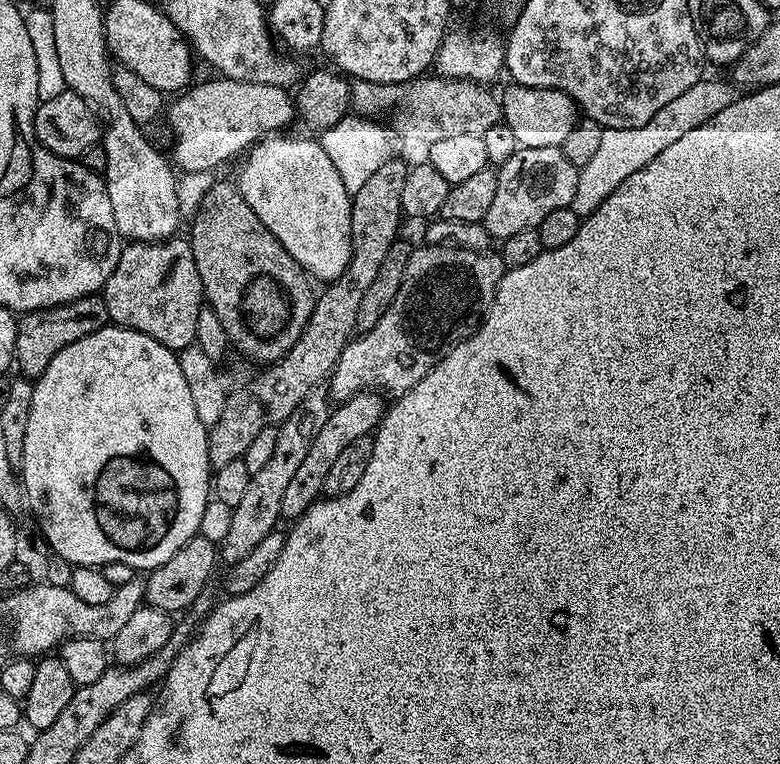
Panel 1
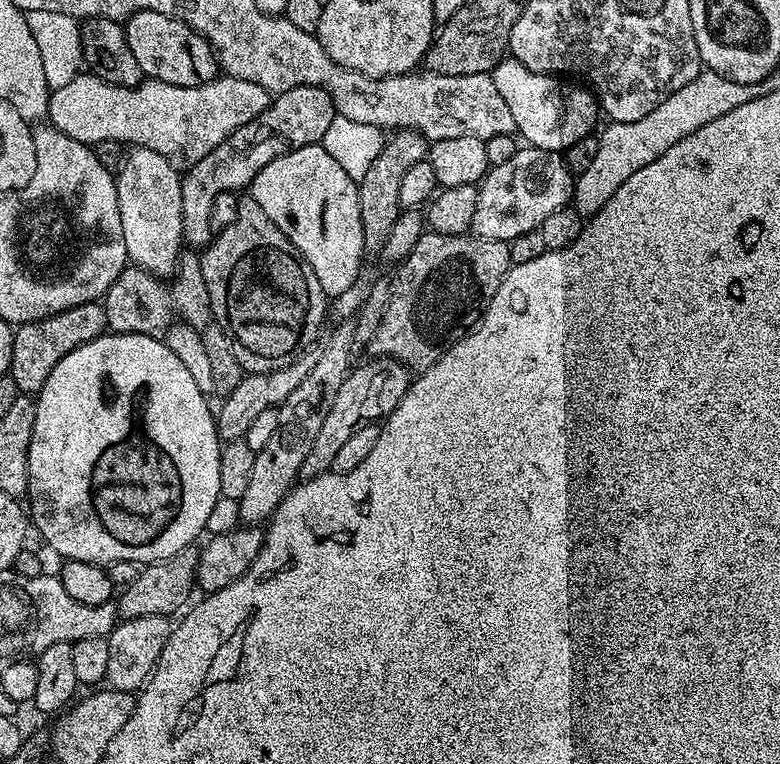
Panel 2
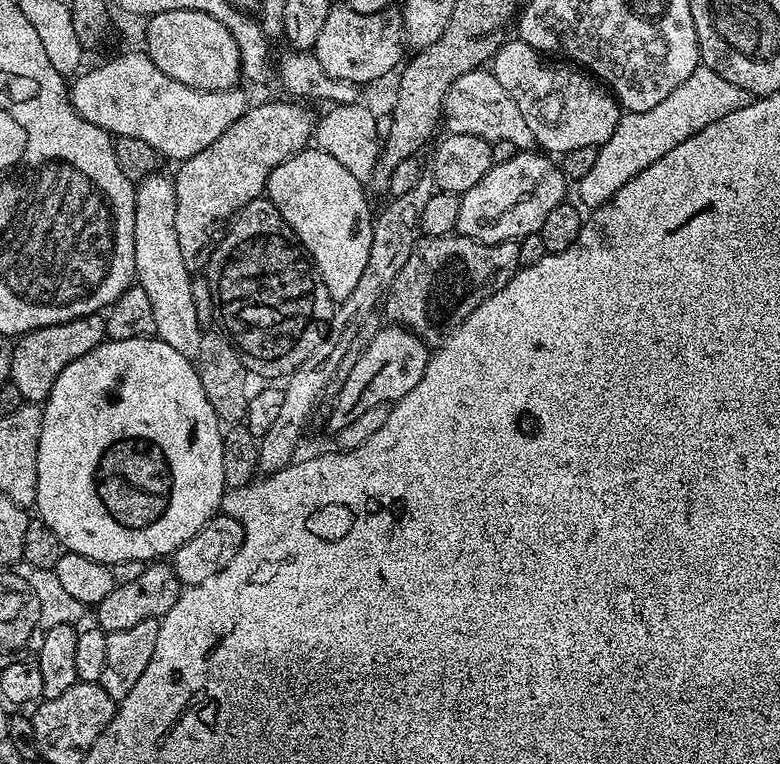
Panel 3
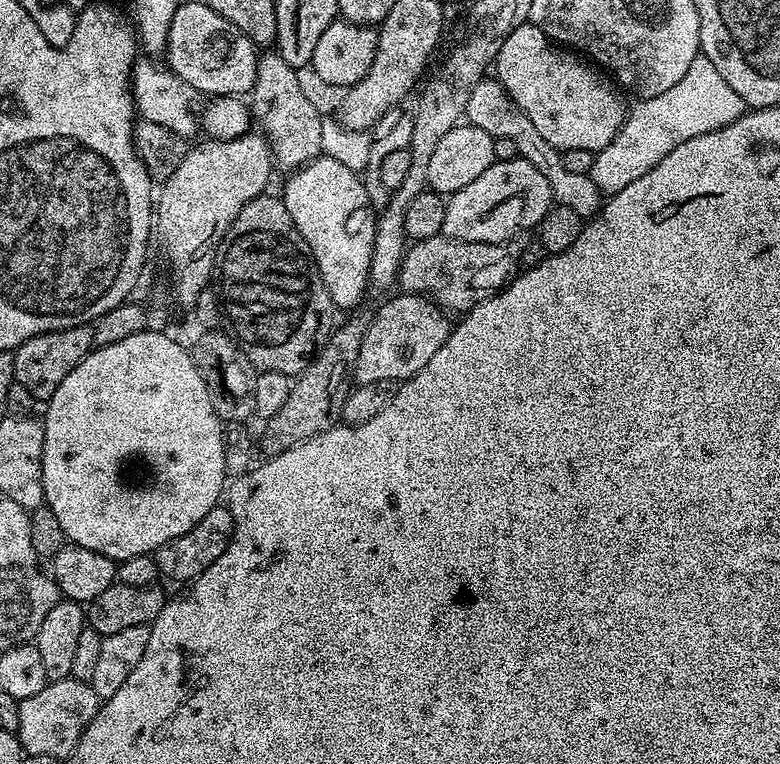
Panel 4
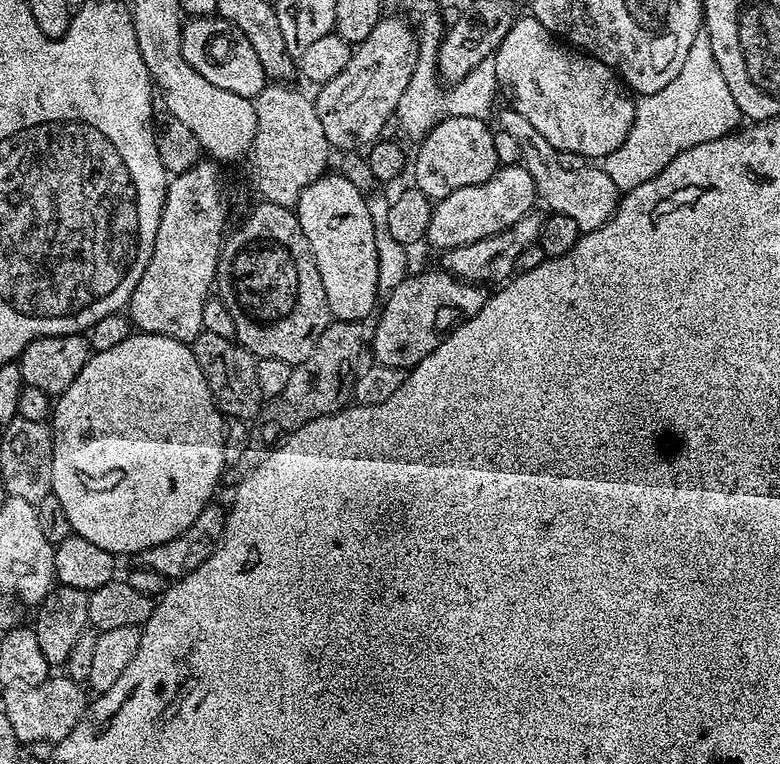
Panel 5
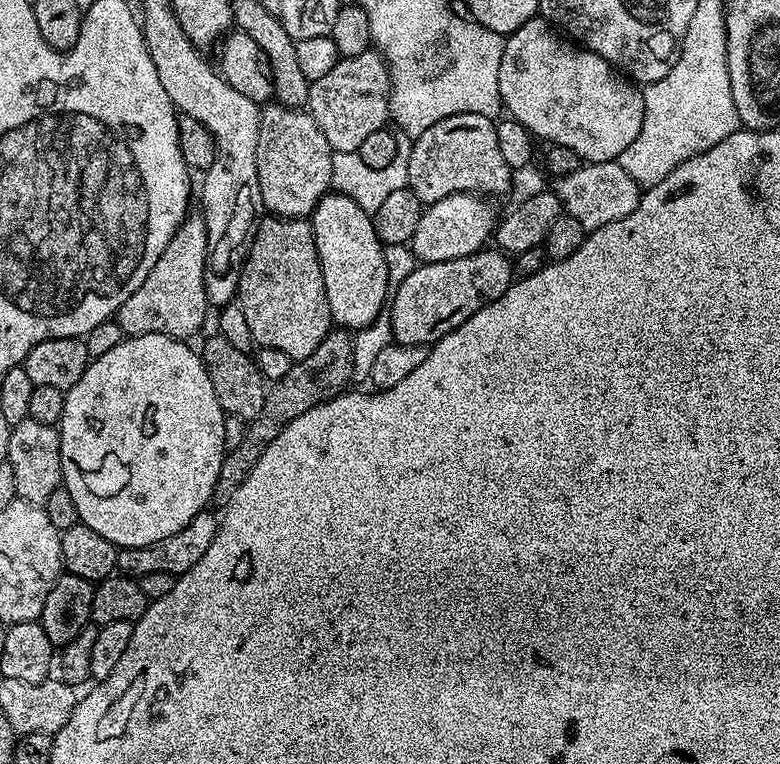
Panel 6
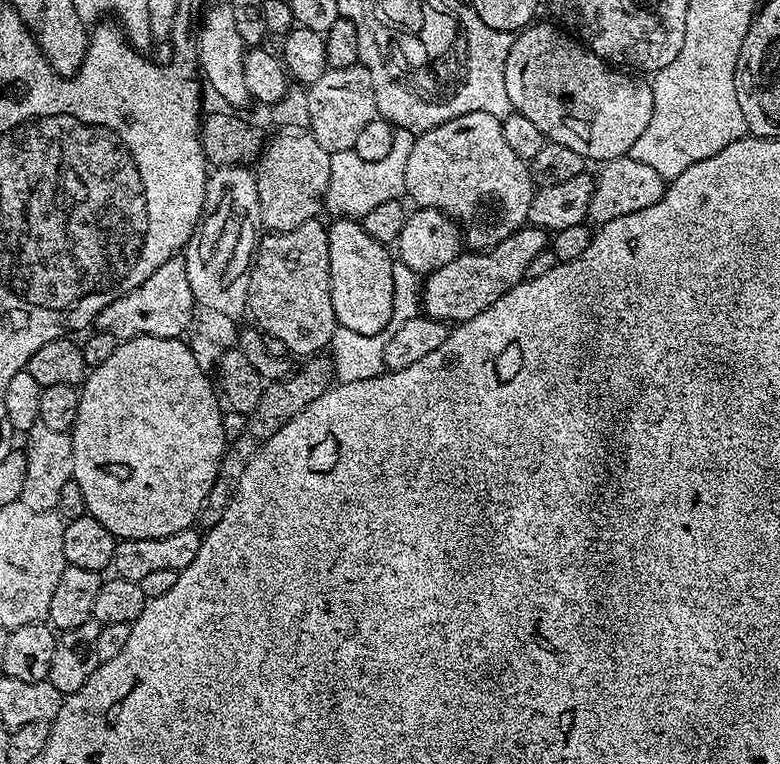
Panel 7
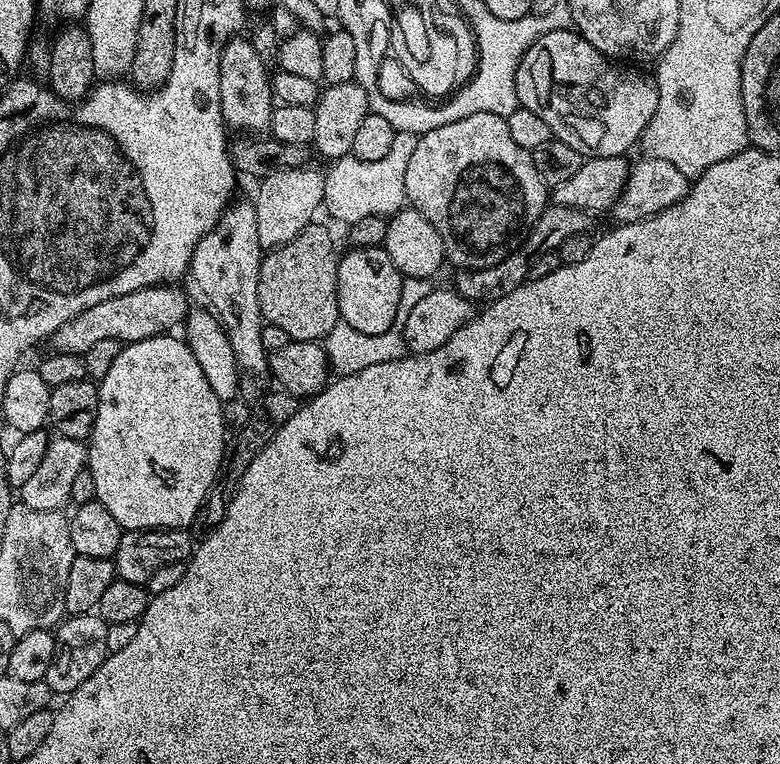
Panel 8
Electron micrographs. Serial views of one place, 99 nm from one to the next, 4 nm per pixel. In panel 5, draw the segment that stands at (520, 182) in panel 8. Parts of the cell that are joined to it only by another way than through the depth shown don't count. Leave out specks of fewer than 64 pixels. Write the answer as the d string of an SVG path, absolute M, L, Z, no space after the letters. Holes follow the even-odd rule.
M446 116L443 120L438 120L428 135L419 141L417 148L420 149L416 156L414 152L415 187L420 188L422 194L435 202L462 186L474 186L496 175L496 169L501 165L498 154L494 154L493 129L486 125L484 120L473 116Z

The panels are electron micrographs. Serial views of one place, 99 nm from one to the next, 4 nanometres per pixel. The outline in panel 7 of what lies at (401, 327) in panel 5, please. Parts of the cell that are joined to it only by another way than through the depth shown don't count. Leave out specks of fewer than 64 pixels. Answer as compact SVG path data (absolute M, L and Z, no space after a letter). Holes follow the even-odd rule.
M525 226L519 228L510 238L498 242L498 246L486 248L483 252L461 251L454 262L434 270L423 281L422 308L434 320L459 322L482 314L486 306L494 306L506 290L514 290L533 271L532 263L540 256L540 251L550 244L549 233L543 228Z

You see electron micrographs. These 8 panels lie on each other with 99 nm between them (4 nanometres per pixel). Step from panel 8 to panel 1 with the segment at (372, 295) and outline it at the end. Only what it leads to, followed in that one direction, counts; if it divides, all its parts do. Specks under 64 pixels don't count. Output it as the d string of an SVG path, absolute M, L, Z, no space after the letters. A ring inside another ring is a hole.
M276 134L252 145L247 153L248 161L240 172L238 187L242 198L258 214L262 226L286 246L290 258L298 262L313 281L331 282L337 280L350 262L350 214L352 196L342 186L342 177L334 170L334 162L322 150L319 139L291 140L288 134Z

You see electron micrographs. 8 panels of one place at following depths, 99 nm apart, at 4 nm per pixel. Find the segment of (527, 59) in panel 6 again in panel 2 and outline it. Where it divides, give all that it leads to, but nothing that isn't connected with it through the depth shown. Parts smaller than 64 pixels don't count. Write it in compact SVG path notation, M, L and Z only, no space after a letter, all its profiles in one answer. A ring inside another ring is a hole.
M511 58L501 60L490 75L494 86L498 86L498 94L502 94L506 106L510 106L510 114L514 114L516 132L521 137L524 135L531 147L563 153L574 146L578 138L593 135L598 105L587 87L563 84L559 75L535 72Z

